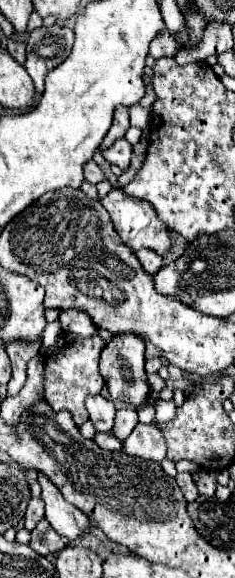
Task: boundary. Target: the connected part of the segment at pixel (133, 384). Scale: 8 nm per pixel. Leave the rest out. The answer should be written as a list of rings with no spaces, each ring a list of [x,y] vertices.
[[[114,335],[100,355],[100,373],[108,385],[112,401],[122,401],[132,407],[144,407],[150,395],[148,375],[144,369],[144,341],[136,335]]]

